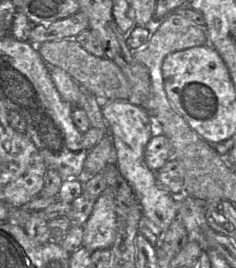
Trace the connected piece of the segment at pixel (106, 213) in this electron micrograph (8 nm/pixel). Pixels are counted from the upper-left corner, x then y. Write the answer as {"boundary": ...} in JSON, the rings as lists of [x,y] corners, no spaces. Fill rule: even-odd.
{"boundary":[[[102,193],[83,225],[83,245],[90,252],[109,249],[115,239],[117,214],[111,195]]]}

